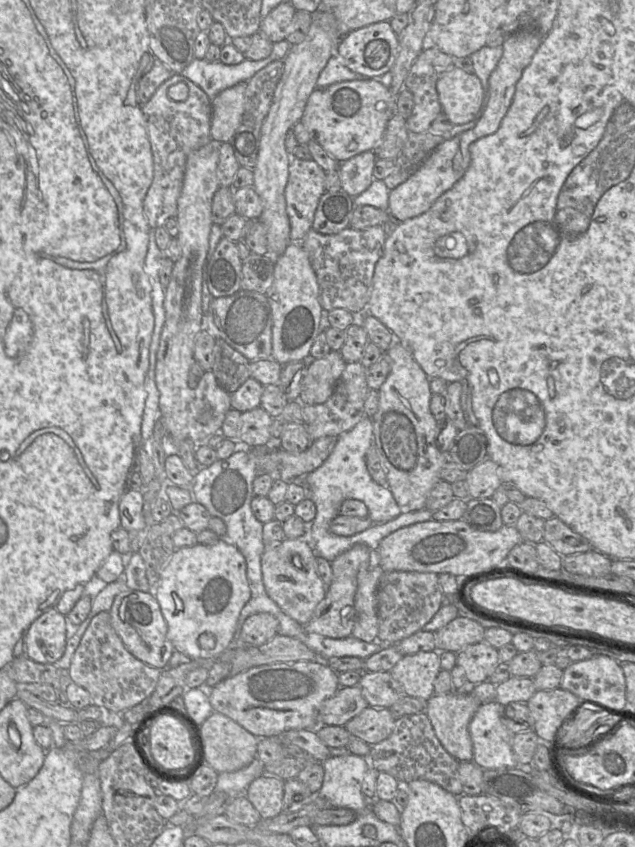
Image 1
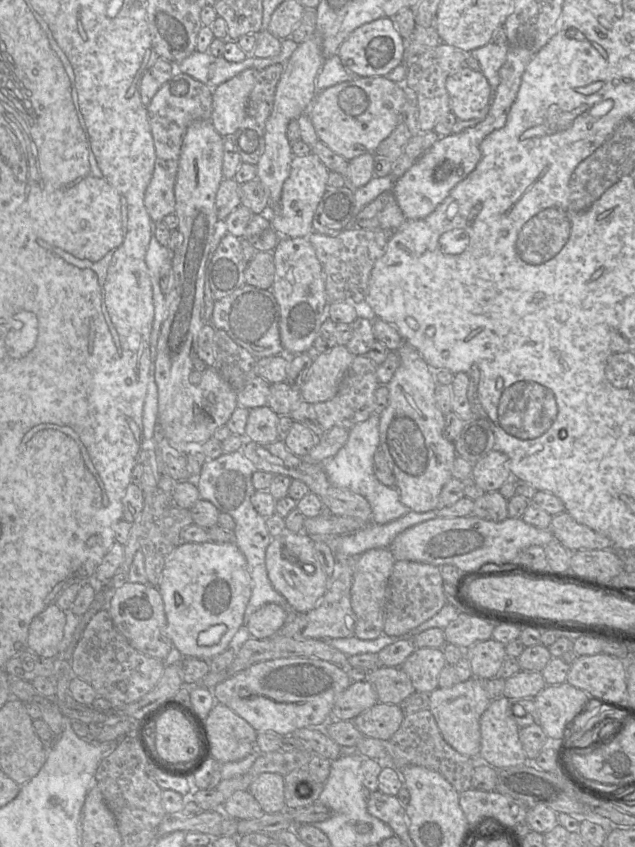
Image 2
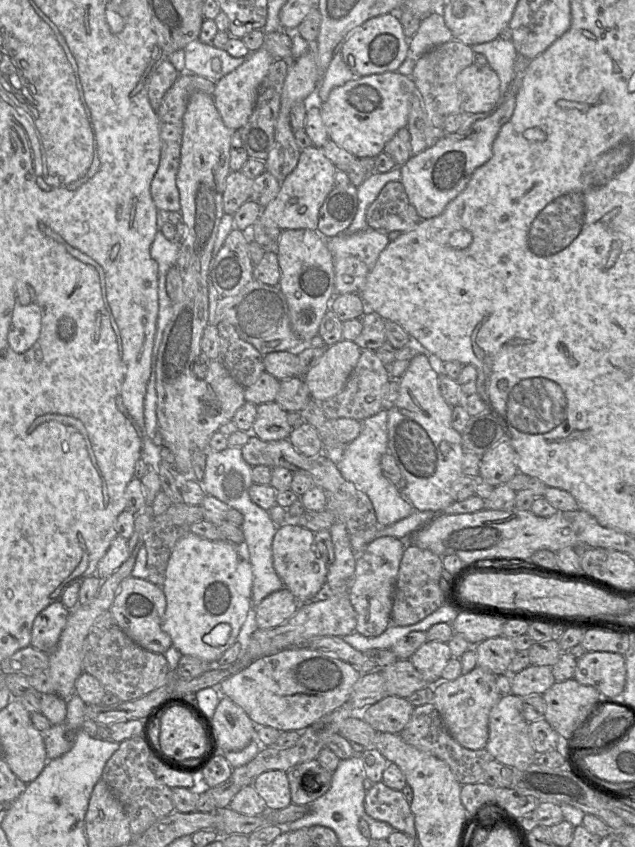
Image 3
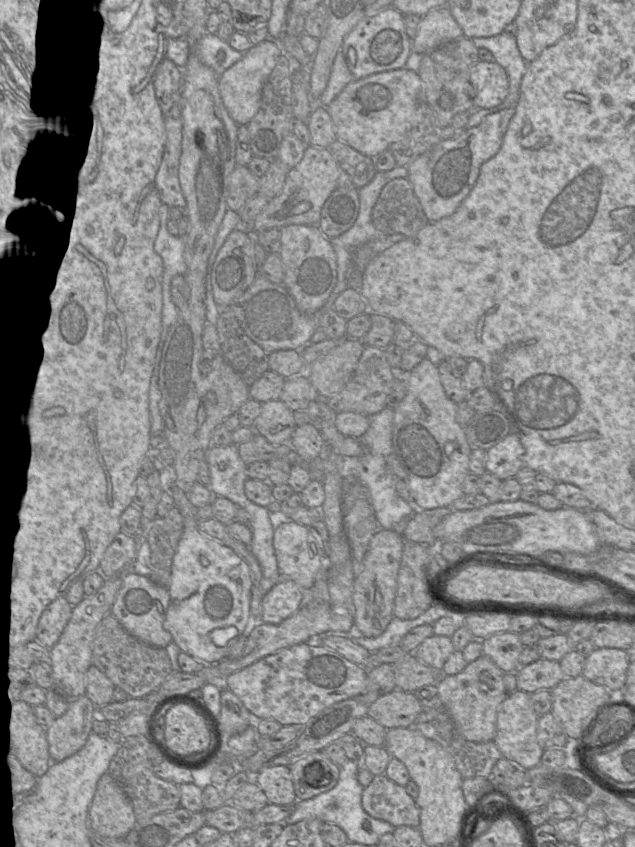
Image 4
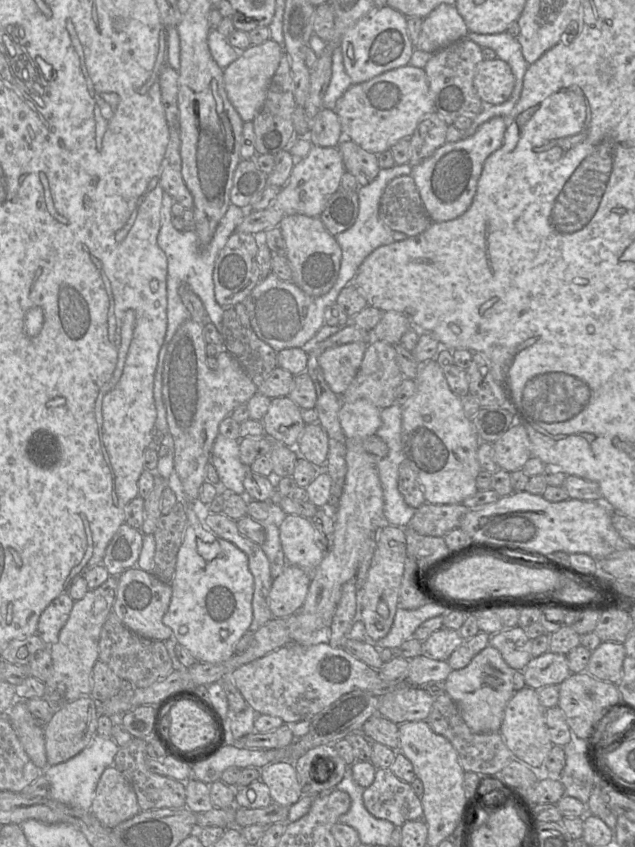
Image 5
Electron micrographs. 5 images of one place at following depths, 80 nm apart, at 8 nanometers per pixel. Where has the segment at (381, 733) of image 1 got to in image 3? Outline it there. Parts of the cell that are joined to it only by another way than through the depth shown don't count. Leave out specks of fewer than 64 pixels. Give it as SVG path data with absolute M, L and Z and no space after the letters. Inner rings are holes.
M386 695L380 701L368 706L360 717L370 724L377 733L400 733L409 722L413 705L406 699Z

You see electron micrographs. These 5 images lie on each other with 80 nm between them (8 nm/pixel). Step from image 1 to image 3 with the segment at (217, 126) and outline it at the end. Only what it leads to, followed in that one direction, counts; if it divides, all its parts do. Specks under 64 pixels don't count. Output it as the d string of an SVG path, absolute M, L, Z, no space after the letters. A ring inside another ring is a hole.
M260 48L250 53L242 65L215 83L215 106L227 128L236 131L247 123L256 103L258 88L274 61L275 58L267 50Z

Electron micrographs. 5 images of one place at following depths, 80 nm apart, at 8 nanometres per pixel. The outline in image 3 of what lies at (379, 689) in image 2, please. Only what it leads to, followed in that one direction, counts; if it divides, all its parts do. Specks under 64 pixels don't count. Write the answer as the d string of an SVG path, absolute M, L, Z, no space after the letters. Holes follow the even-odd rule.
M409 659L397 660L381 670L386 682L386 695L407 698L429 685Z

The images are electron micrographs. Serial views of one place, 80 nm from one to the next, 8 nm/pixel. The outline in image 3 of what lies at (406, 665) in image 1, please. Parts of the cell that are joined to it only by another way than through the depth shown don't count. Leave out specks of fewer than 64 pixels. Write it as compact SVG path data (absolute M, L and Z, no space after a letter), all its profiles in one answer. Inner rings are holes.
M426 641L409 658L429 685L440 682L441 673L452 658L447 643Z

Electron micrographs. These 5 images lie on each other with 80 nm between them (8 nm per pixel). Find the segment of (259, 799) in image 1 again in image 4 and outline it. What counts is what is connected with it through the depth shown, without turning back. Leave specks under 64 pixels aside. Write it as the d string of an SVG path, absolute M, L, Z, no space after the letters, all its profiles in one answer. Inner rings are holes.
M288 766L262 768L254 776L254 781L266 795L269 804L286 806L297 801Z

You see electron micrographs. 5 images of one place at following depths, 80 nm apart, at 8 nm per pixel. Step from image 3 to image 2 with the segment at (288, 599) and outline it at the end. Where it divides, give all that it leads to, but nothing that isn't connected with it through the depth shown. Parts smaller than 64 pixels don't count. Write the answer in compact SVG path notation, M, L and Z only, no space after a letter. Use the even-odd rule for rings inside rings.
M268 603L258 608L248 620L251 638L262 640L276 635L285 624L288 613L279 605Z

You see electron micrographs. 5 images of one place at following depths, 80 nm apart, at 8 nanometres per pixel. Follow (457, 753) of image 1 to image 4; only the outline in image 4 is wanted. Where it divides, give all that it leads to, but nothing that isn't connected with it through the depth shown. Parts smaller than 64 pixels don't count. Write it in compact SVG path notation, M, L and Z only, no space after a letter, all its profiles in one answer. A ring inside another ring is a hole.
M481 655L458 674L444 676L437 684L438 697L443 703L457 732L475 743L492 741L496 735L498 709L507 697L502 671L491 658Z

